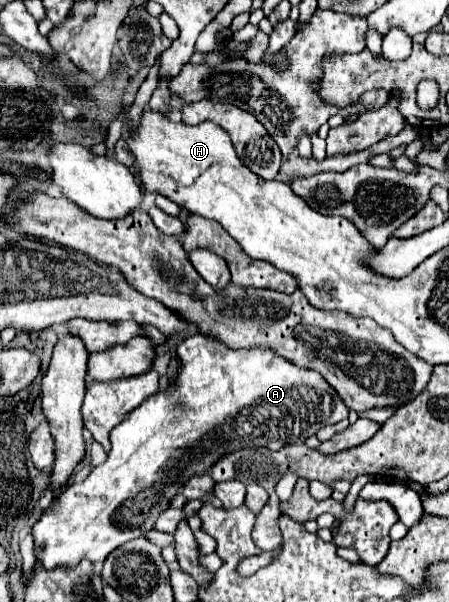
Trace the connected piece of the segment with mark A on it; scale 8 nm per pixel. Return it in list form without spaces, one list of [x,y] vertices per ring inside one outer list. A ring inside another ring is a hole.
[[[192,335],[176,347],[176,357],[180,361],[180,369],[170,379],[168,389],[148,397],[116,429],[112,429],[112,449],[108,451],[108,459],[92,467],[84,483],[68,485],[34,525],[34,553],[46,569],[60,565],[74,567],[80,559],[102,563],[116,547],[146,535],[154,529],[160,513],[170,507],[174,489],[188,483],[190,477],[210,473],[212,465],[220,461],[220,457],[248,445],[260,445],[276,451],[284,445],[294,445],[294,441],[282,439],[284,435],[298,435],[298,439],[304,441],[306,437],[316,435],[324,425],[332,425],[348,417],[348,407],[320,373],[300,369],[272,351],[236,351],[214,337]]]

